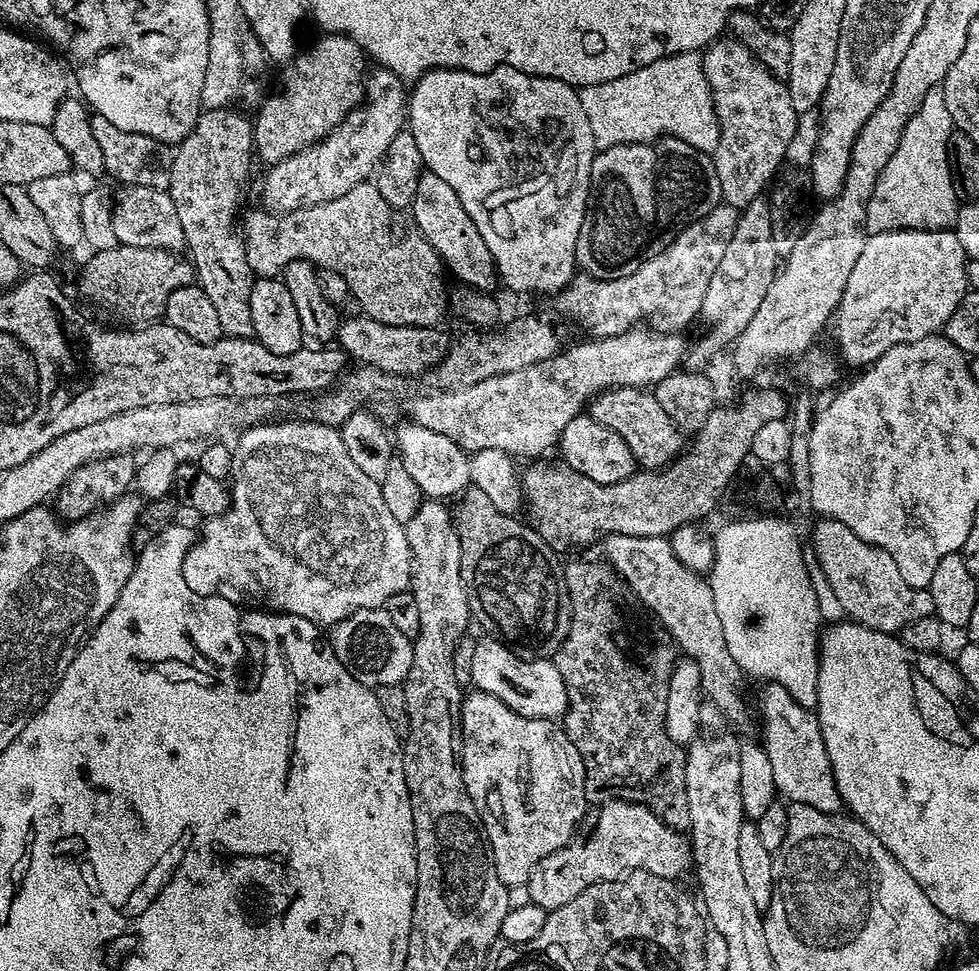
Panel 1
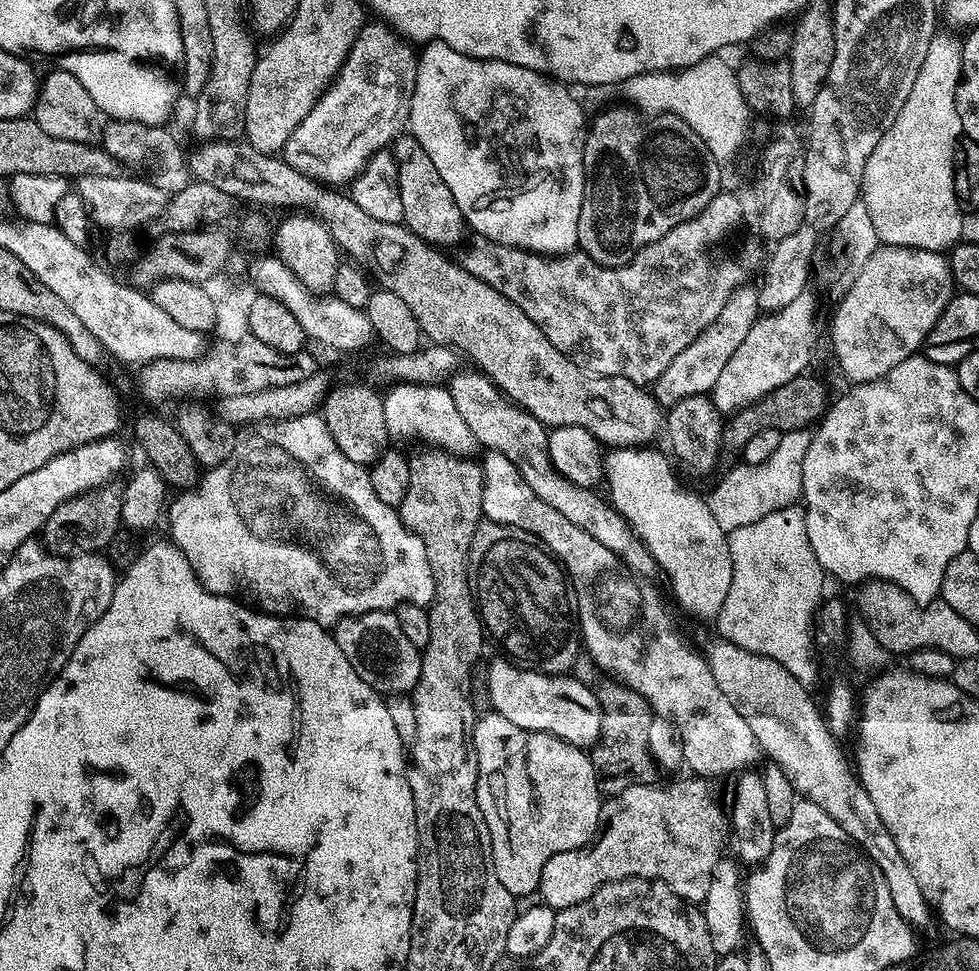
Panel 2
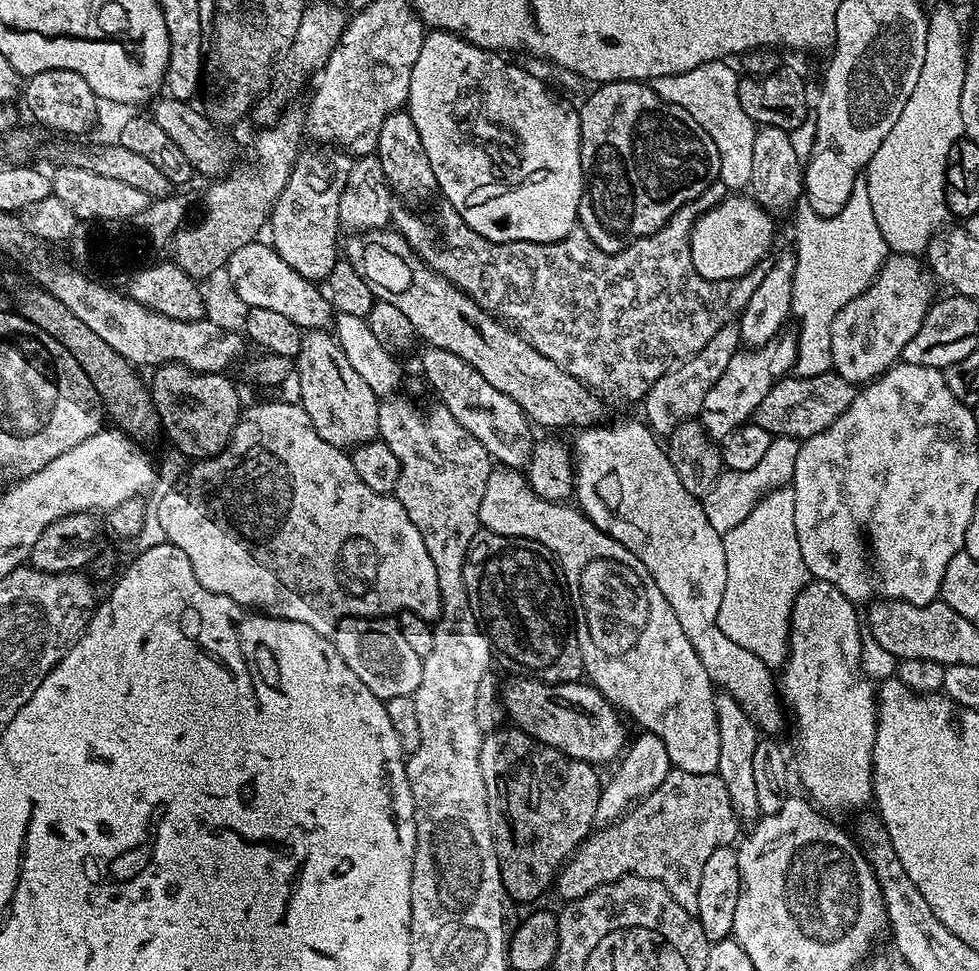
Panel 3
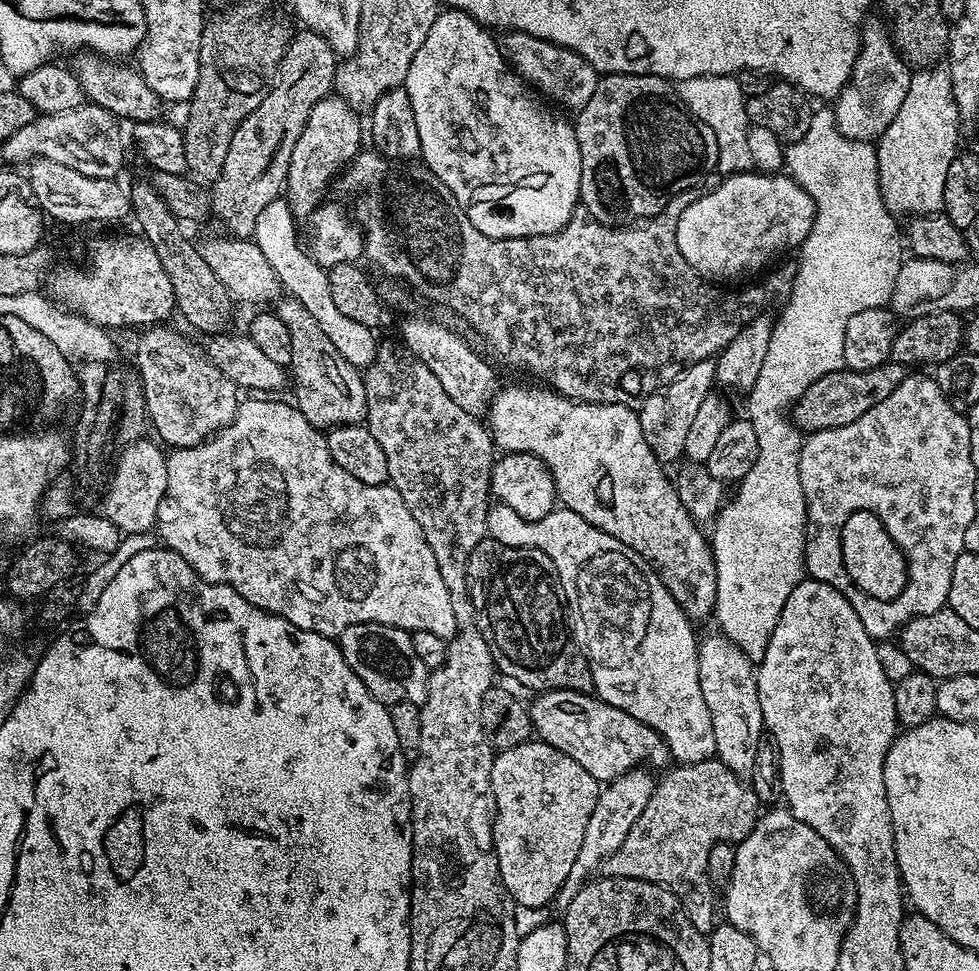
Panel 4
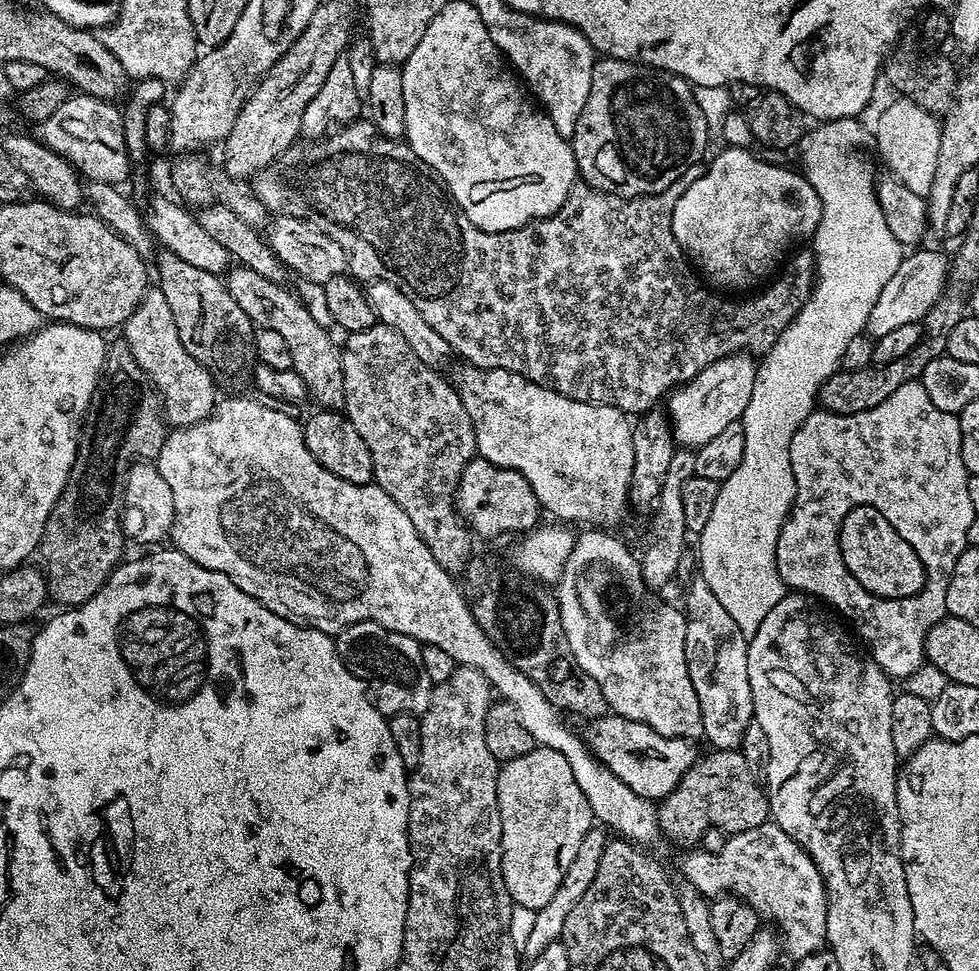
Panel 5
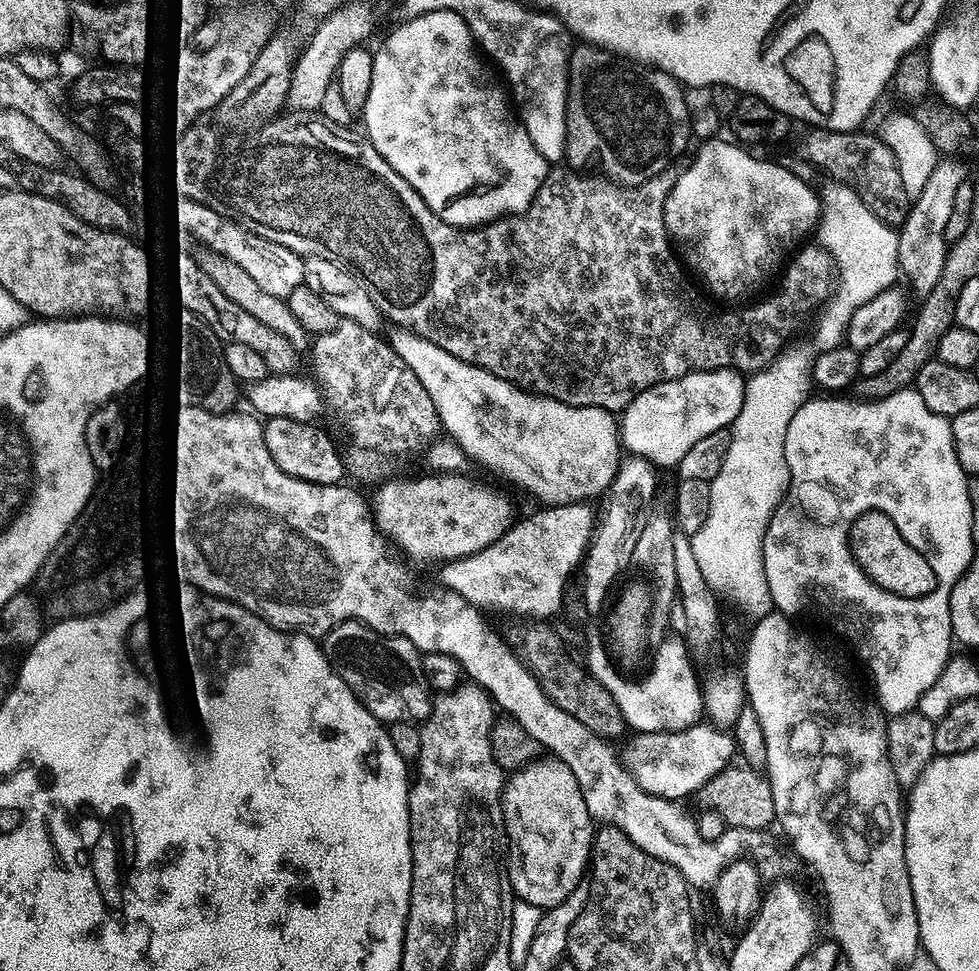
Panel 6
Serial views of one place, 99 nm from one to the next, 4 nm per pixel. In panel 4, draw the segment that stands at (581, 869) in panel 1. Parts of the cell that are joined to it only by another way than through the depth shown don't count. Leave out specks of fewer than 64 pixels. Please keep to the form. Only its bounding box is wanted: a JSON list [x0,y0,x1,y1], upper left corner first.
[602,758,762,934]

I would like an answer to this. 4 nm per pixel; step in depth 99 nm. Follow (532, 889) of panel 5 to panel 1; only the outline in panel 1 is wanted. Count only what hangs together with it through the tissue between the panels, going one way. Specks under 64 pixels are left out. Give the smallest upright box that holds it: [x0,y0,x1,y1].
[458,690,590,886]

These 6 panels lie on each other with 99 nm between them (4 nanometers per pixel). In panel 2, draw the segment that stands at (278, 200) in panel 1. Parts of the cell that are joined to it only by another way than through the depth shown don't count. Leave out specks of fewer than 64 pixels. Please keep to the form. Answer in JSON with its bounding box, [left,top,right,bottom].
[282,22,418,186]

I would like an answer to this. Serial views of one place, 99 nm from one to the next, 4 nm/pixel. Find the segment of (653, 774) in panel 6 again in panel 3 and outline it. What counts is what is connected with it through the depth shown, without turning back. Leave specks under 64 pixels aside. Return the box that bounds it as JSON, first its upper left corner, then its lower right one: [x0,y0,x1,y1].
[502,678,625,766]

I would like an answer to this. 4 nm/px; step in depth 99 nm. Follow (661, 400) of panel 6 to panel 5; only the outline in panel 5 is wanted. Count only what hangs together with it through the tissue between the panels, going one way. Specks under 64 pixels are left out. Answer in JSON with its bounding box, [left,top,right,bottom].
[667,353,757,448]

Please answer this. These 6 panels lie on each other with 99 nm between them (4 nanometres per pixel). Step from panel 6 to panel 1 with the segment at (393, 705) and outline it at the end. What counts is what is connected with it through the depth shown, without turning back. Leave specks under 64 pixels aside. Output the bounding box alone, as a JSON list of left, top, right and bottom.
[330,608,412,690]

